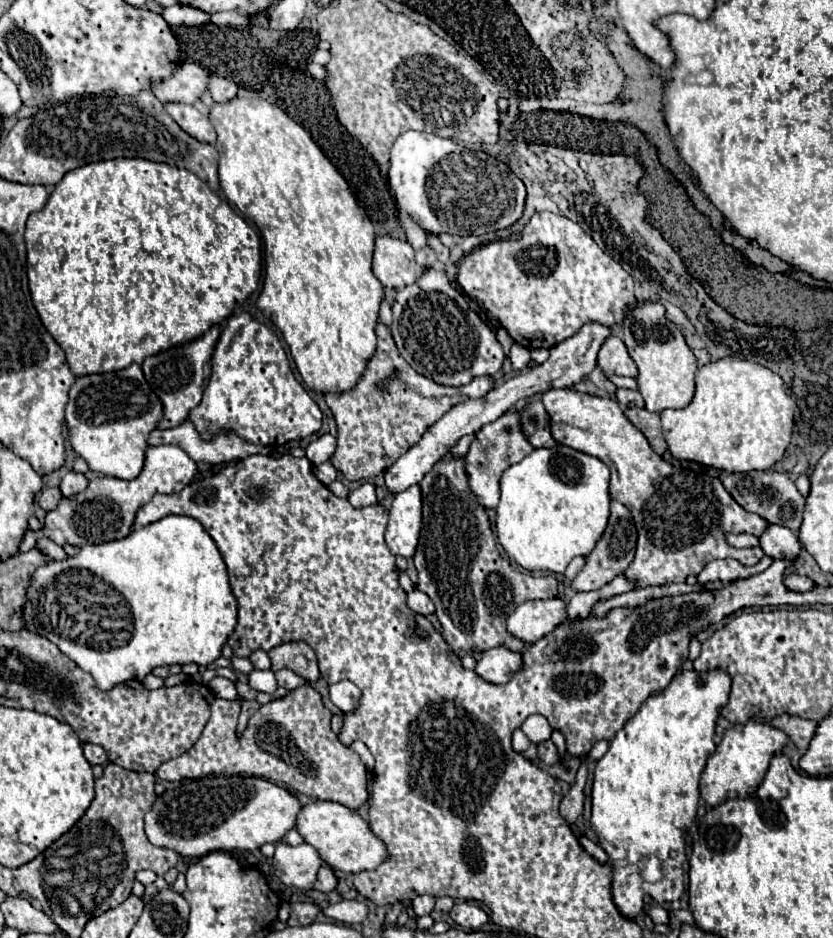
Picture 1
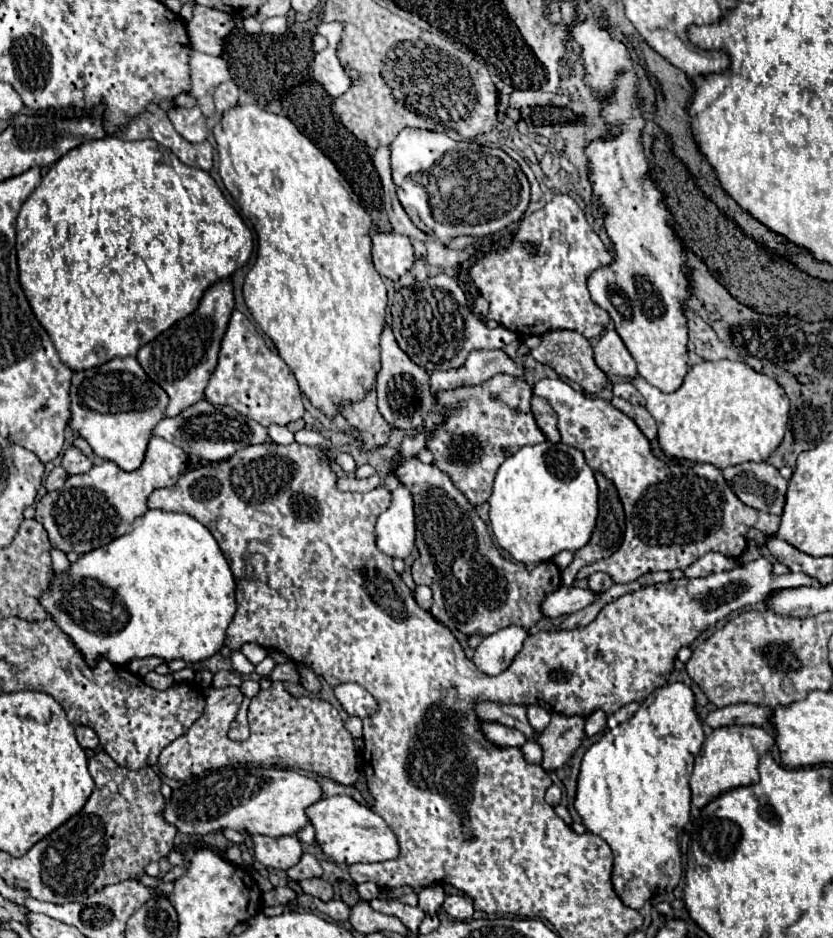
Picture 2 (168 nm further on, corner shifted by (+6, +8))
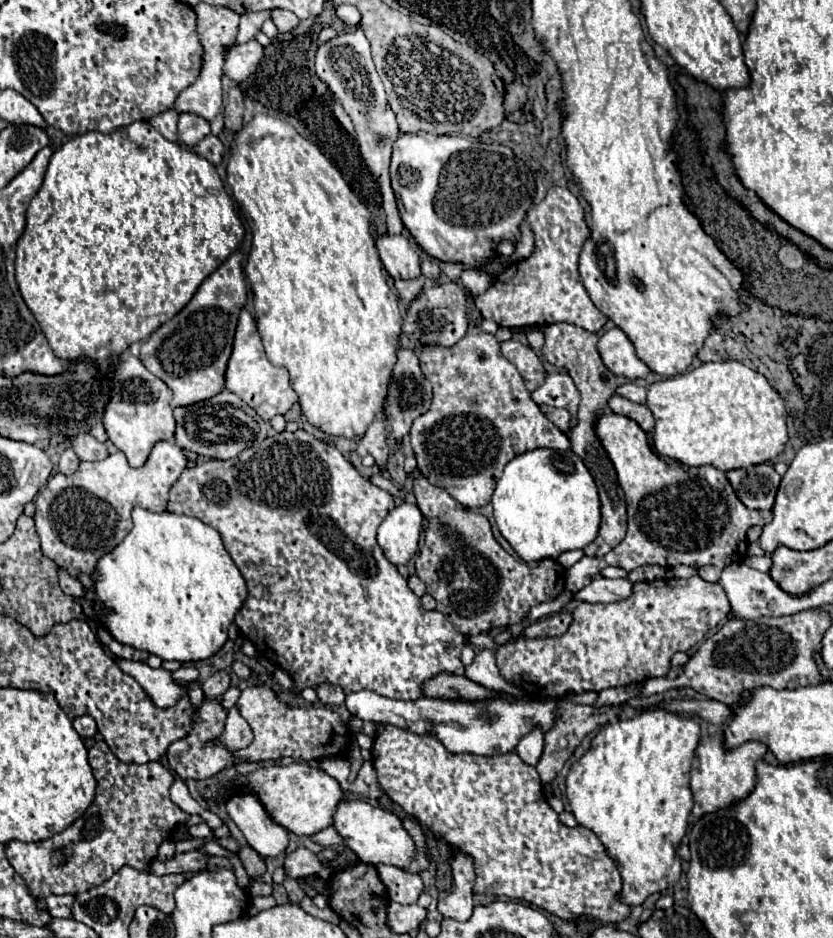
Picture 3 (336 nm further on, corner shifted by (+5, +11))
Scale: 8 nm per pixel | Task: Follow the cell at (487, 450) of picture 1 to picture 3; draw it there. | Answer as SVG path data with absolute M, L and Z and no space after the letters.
M472 326L468 334L454 348L424 348L416 352L422 364L422 372L432 382L434 396L432 406L426 414L414 420L410 430L410 442L416 452L418 470L436 486L448 490L466 508L482 508L490 502L498 470L502 468L500 456L506 456L506 464L534 448L552 448L566 452L570 440L560 432L530 398L530 392L524 386L524 380L516 366L502 358L498 350L498 340L492 334L482 332L478 326Z

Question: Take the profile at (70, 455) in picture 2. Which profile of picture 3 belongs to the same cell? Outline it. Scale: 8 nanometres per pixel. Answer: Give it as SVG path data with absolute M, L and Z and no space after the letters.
M78 434L72 438L72 450L76 452L76 456L80 460L88 460L88 462L94 462L94 460L104 460L108 456L108 450L102 442L94 440L90 434Z

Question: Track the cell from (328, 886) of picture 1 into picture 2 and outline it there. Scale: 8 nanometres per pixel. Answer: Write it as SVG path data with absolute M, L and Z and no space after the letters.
M305 853L301 857L301 861L287 871L287 875L293 881L303 881L303 879L311 879L311 877L321 877L323 875L323 867L321 867L321 863L317 861L315 855Z

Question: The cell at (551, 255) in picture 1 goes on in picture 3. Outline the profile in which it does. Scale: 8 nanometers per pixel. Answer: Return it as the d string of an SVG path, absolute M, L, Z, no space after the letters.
M552 186L546 198L528 210L526 216L532 234L534 250L528 258L508 266L496 276L494 284L474 298L484 318L492 318L504 328L546 326L554 322L568 322L588 332L600 332L606 324L606 316L592 304L578 272L580 248L590 236L590 228L584 220L584 210L578 198L568 188Z

